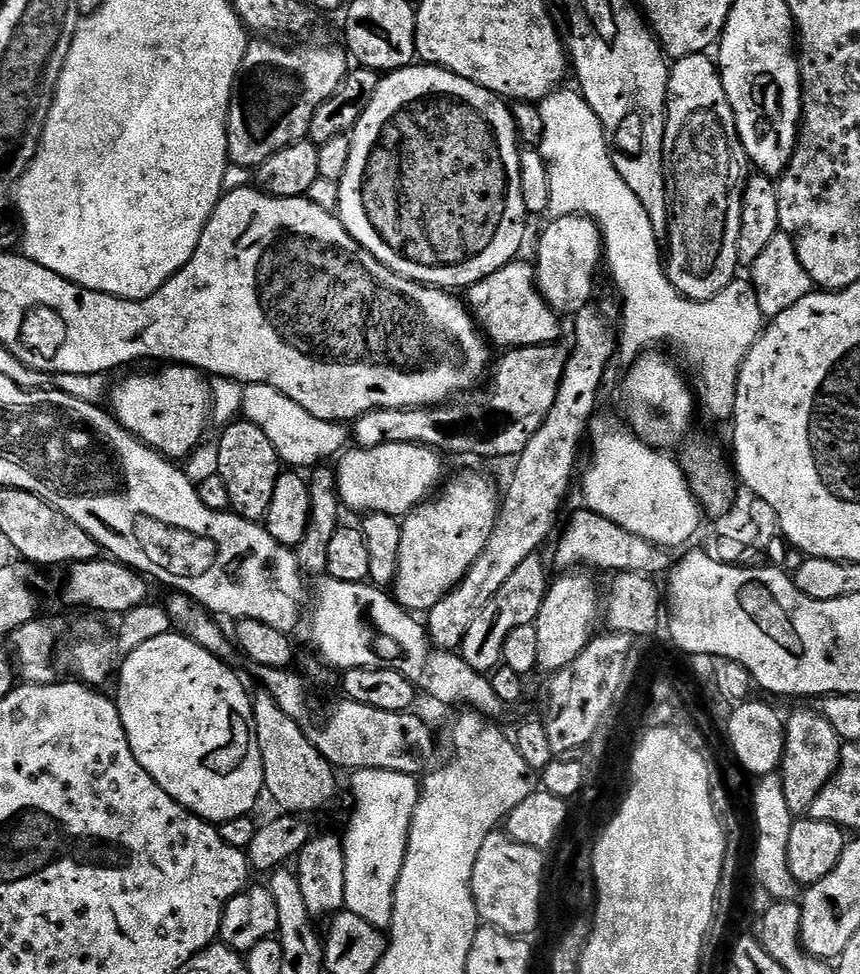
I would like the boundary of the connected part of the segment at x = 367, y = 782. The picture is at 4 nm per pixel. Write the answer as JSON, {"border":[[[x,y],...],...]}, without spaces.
{"border":[[[362,768],[351,773],[352,800],[356,805],[352,808],[352,817],[348,820],[348,829],[342,833],[345,854],[345,902],[347,911],[358,914],[358,918],[366,918],[370,926],[381,930],[391,929],[392,911],[394,910],[394,890],[398,886],[398,878],[402,874],[404,855],[408,845],[408,830],[412,825],[412,814],[422,795],[421,785],[417,777],[387,772],[377,768]]]}

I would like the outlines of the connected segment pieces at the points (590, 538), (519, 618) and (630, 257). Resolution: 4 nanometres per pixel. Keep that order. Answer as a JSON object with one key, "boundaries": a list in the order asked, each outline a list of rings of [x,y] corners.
{"boundaries":[[[[587,510],[576,512],[569,518],[556,544],[556,564],[560,570],[572,570],[577,566],[612,568],[613,573],[637,572],[656,578],[659,572],[667,573],[673,563],[674,556],[669,549],[646,542],[646,538],[638,538],[638,534],[630,534],[630,530],[622,530],[622,526],[610,522],[610,518],[602,518],[602,514]]],[[[535,554],[519,563],[514,574],[510,574],[505,584],[495,592],[494,598],[486,602],[486,607],[474,617],[474,622],[470,622],[470,630],[466,630],[466,638],[458,652],[474,671],[488,674],[501,667],[503,644],[509,634],[518,626],[535,625],[550,583],[548,568],[541,556]]],[[[564,91],[549,92],[547,98],[538,104],[544,127],[544,137],[538,151],[548,164],[550,174],[548,212],[556,218],[587,216],[589,220],[595,220],[600,227],[602,256],[606,261],[606,268],[608,264],[608,272],[612,275],[617,290],[620,291],[620,300],[624,303],[624,325],[619,325],[618,328],[618,364],[621,364],[621,369],[627,370],[638,357],[643,356],[653,346],[669,344],[673,348],[671,351],[679,357],[682,364],[684,359],[683,367],[690,373],[690,384],[699,407],[701,404],[705,414],[712,420],[731,421],[740,367],[765,327],[766,318],[782,314],[782,310],[790,310],[794,302],[802,302],[802,298],[806,298],[809,292],[813,291],[810,274],[806,274],[802,262],[798,262],[794,242],[785,232],[774,234],[766,250],[762,250],[759,255],[758,262],[750,266],[752,284],[747,284],[743,278],[737,278],[714,298],[687,300],[670,282],[665,261],[662,259],[661,241],[657,240],[654,234],[654,226],[650,226],[650,214],[646,214],[646,209],[642,207],[642,202],[638,202],[634,190],[630,190],[630,186],[622,182],[622,174],[614,170],[612,154],[608,150],[608,139],[602,122],[598,122],[598,114],[594,114],[594,110],[584,101],[579,91]]]]}

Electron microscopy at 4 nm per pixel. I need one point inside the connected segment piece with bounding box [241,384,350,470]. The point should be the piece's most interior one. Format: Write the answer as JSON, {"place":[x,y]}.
{"place":[302,441]}

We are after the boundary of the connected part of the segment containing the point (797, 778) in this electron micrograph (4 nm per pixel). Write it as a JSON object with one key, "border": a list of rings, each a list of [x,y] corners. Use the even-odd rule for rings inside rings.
{"border":[[[798,710],[790,718],[787,717],[780,777],[783,782],[783,796],[794,816],[800,816],[800,813],[807,813],[811,809],[814,798],[836,772],[841,747],[842,742],[837,732],[819,711]]]}

